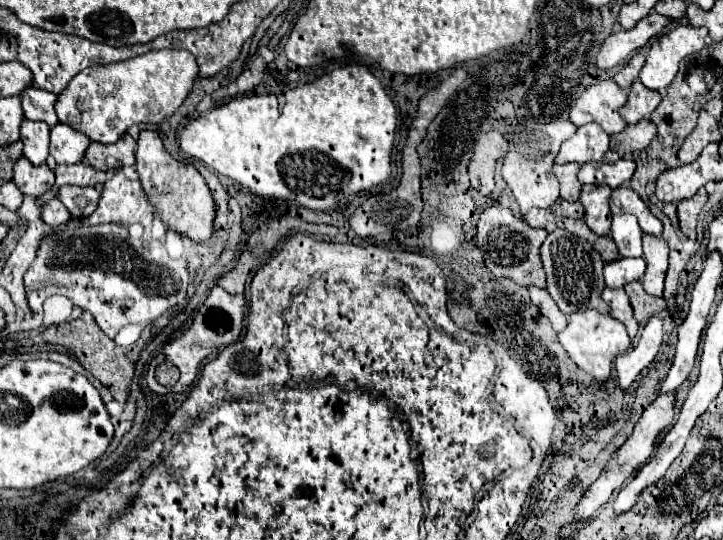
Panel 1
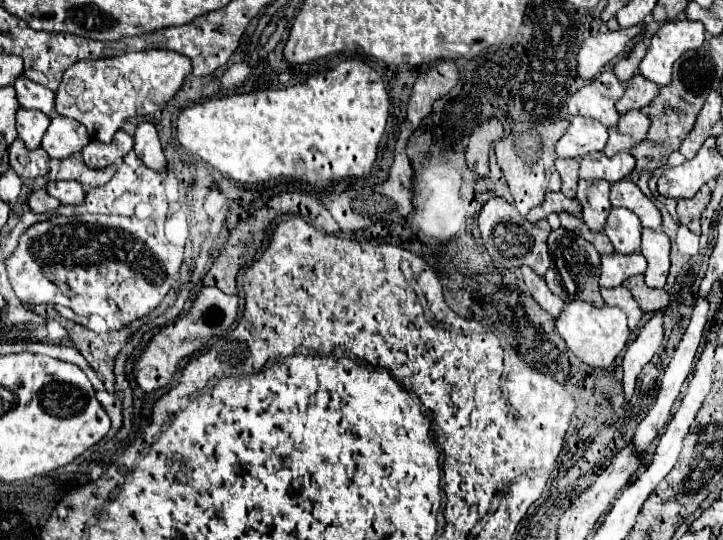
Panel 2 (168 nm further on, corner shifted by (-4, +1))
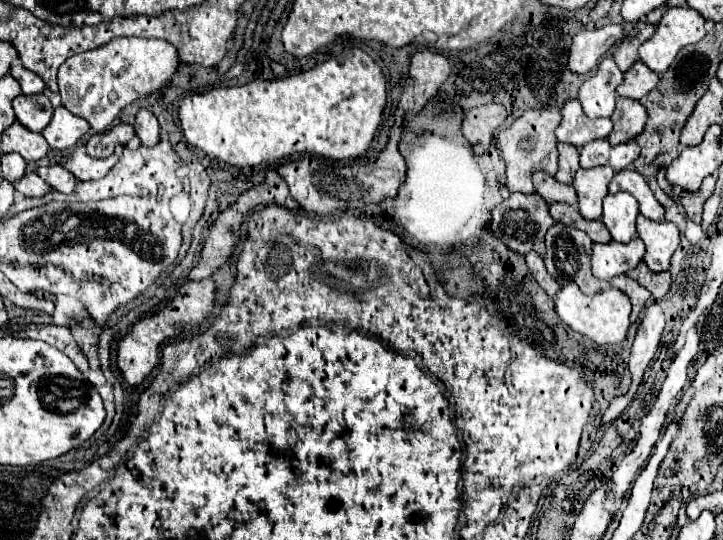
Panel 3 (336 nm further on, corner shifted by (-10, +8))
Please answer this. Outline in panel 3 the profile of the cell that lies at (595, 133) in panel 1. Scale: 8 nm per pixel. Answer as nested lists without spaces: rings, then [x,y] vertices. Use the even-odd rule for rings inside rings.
[[[579,100],[565,102],[565,106],[561,108],[561,114],[563,114],[563,120],[555,130],[557,140],[573,144],[577,148],[581,148],[583,144],[589,144],[591,140],[607,138],[609,132],[613,130],[611,118],[587,120],[587,116],[583,116],[583,108]]]

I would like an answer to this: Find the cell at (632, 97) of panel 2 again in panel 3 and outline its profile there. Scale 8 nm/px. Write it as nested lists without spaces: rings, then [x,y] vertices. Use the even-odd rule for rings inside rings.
[[[635,62],[629,72],[625,74],[623,84],[619,86],[617,94],[625,96],[625,98],[633,98],[633,100],[641,100],[643,96],[647,96],[655,86],[659,84],[659,76],[649,70],[643,62]]]

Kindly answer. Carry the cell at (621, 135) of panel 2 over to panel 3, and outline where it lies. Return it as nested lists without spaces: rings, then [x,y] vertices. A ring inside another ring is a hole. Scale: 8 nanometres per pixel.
[[[619,96],[617,108],[615,108],[611,120],[615,126],[611,130],[609,142],[613,146],[617,146],[627,140],[635,140],[643,132],[643,128],[647,124],[647,110],[641,102]]]

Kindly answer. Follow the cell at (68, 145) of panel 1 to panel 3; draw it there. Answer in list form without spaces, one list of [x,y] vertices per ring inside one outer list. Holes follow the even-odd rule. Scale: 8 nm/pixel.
[[[65,106],[55,108],[55,114],[49,122],[49,126],[43,128],[43,136],[55,150],[67,150],[75,146],[85,134],[89,132],[87,120],[71,114]]]

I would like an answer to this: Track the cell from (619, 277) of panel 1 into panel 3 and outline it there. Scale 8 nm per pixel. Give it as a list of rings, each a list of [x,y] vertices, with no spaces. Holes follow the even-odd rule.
[[[641,238],[631,240],[629,244],[609,242],[609,244],[593,244],[593,276],[607,282],[619,274],[635,268],[645,256],[645,244]]]

